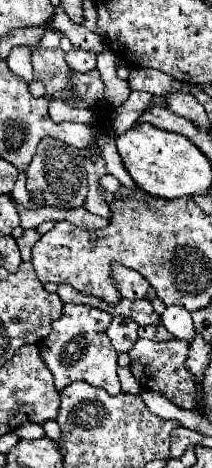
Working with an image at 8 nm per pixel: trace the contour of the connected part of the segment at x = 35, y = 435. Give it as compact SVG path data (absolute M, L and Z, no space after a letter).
M26 423L26 425L20 425L16 429L16 433L22 437L22 439L40 439L44 437L44 429L36 423Z

